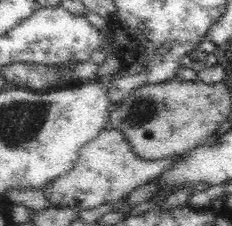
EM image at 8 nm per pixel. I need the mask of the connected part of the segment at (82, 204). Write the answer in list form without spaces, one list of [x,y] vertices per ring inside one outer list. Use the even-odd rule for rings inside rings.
[[[116,128],[103,129],[93,140],[80,148],[78,156],[80,157],[73,169],[46,184],[43,194],[51,207],[64,204],[72,209],[89,210],[101,204],[115,203],[137,187],[161,176],[162,172],[170,169],[170,166],[180,159],[178,155],[161,160],[143,160],[134,155],[129,141],[125,140],[123,133]]]

